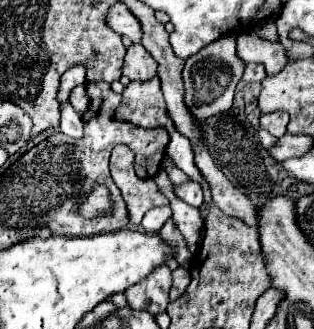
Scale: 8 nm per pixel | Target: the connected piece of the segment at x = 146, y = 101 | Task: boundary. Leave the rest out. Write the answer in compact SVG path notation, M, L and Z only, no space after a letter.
M159 77L147 81L131 81L123 93L123 103L117 109L117 119L129 121L137 127L165 127L169 131L169 143L189 143L169 119L165 99L161 93Z

